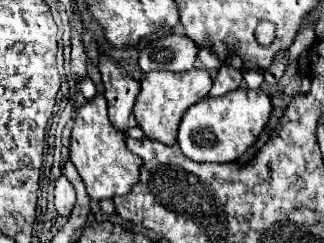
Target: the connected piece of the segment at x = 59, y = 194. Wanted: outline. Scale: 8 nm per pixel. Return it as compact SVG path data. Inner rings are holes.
M60 176L56 180L56 190L54 190L54 204L60 216L70 216L72 208L76 202L76 192L72 184L66 180L66 176Z

